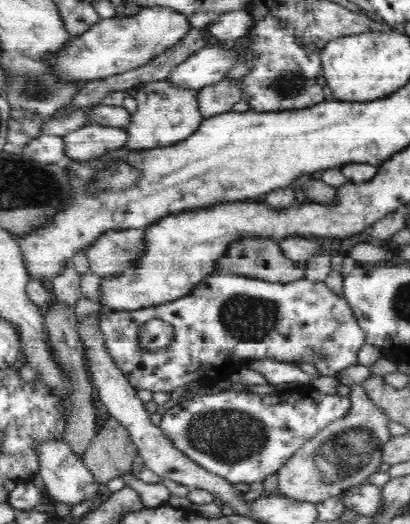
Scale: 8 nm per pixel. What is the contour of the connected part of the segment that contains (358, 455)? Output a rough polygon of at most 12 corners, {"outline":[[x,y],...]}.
{"outline":[[359,384],[351,409],[277,470],[276,496],[316,504],[377,472],[390,417]]}

